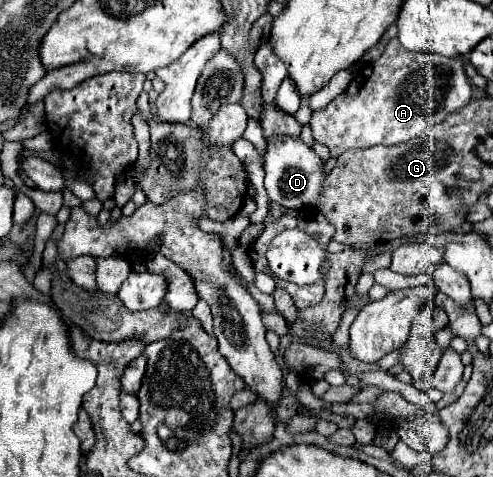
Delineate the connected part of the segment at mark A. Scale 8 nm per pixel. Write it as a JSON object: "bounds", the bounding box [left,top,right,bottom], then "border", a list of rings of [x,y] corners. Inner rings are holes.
{"bounds":[310,37,474,157],"border":[[[394,37],[384,53],[350,81],[326,109],[312,113],[310,127],[314,139],[328,145],[332,157],[342,155],[352,147],[364,149],[406,143],[472,101],[474,91],[466,75],[466,63],[466,57],[450,59],[406,51],[398,37]]]}

